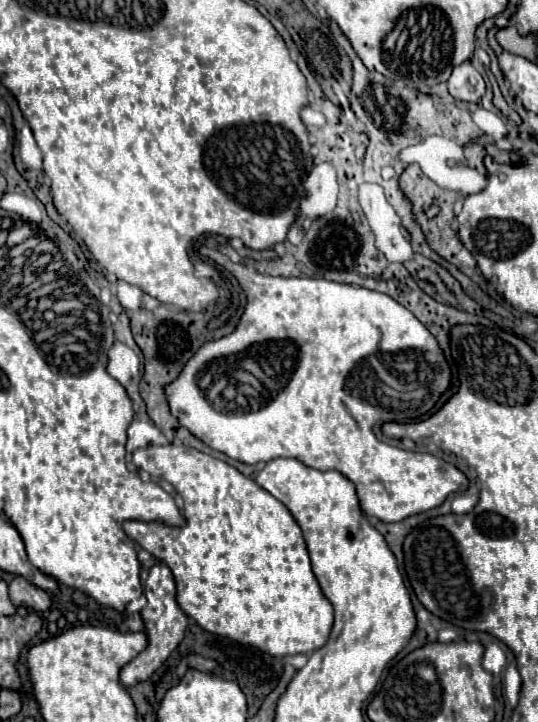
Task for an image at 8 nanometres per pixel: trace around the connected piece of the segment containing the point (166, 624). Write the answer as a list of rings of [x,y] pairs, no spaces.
[[[157,563],[151,567],[149,577],[145,581],[145,597],[147,597],[147,607],[141,611],[141,617],[147,627],[147,637],[149,645],[141,655],[137,655],[135,661],[131,661],[123,671],[121,671],[121,683],[125,687],[131,687],[139,681],[147,681],[159,667],[161,663],[171,655],[171,651],[183,641],[185,629],[187,629],[187,615],[181,611],[181,607],[175,601],[175,581],[171,575],[171,569],[165,563]]]

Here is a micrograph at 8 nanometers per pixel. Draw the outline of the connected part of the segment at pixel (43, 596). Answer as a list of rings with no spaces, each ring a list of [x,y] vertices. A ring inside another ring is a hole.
[[[15,577],[9,583],[9,599],[15,607],[23,605],[23,607],[33,609],[37,613],[43,613],[51,607],[51,597],[47,595],[47,591],[37,589],[35,585],[27,583],[23,577]]]

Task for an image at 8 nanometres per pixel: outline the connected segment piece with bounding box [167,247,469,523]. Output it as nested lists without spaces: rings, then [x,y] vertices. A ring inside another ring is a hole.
[[[201,247],[199,249],[201,255],[213,259],[217,265],[225,267],[227,271],[231,271],[239,285],[243,287],[245,295],[247,295],[247,307],[245,313],[239,321],[239,327],[227,335],[221,337],[217,341],[209,341],[205,343],[191,359],[189,365],[185,365],[185,369],[181,371],[181,377],[177,377],[177,381],[173,381],[173,385],[169,385],[167,389],[167,397],[169,397],[169,405],[171,405],[171,413],[181,421],[181,425],[185,425],[197,439],[201,439],[203,443],[207,443],[211,449],[225,453],[231,459],[249,463],[249,465],[257,465],[257,463],[267,463],[271,459],[277,457],[295,457],[299,461],[303,461],[305,465],[313,467],[313,469],[335,469],[339,473],[343,473],[347,479],[351,479],[357,487],[357,495],[361,501],[361,509],[369,515],[369,517],[377,517],[385,523],[395,523],[395,521],[403,521],[411,515],[429,511],[433,507],[439,507],[451,493],[463,493],[469,487],[469,479],[451,463],[431,455],[431,453],[415,453],[415,451],[403,451],[399,447],[391,447],[383,441],[379,441],[371,429],[371,423],[377,423],[381,419],[383,411],[395,411],[395,417],[403,417],[403,409],[407,409],[407,419],[413,419],[415,413],[423,413],[427,415],[435,403],[439,401],[439,397],[449,391],[451,387],[451,367],[445,359],[443,349],[439,347],[437,339],[429,333],[429,329],[409,311],[405,309],[401,303],[397,303],[395,299],[391,299],[385,293],[379,291],[371,291],[365,287],[353,287],[353,285],[345,285],[345,283],[335,283],[335,281],[327,281],[327,279],[311,279],[311,277],[271,277],[271,275],[261,275],[255,269],[241,265],[241,263],[231,263],[229,257],[225,257],[223,253],[219,253],[217,249],[209,249],[209,247]]]

